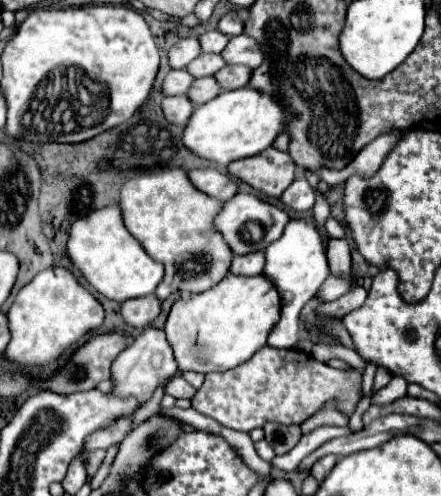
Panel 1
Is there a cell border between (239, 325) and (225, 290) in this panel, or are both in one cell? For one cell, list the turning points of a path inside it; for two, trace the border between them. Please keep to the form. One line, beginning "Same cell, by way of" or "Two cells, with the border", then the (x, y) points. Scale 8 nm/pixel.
Same cell, by way of (227, 313)

